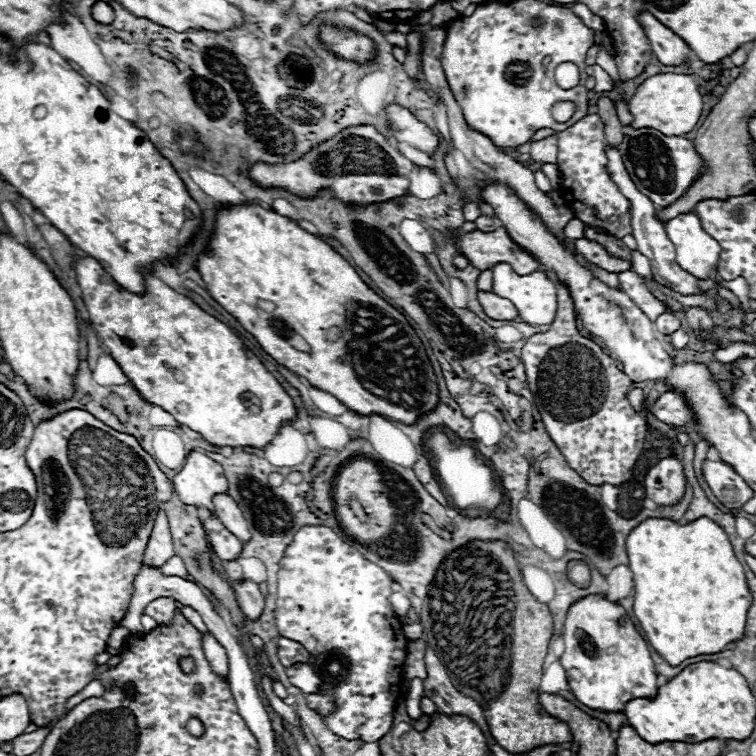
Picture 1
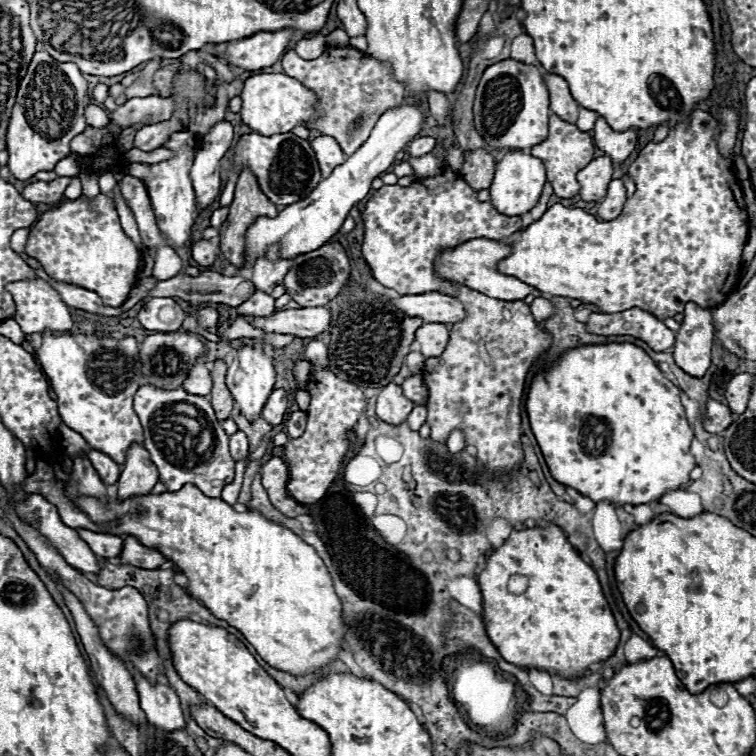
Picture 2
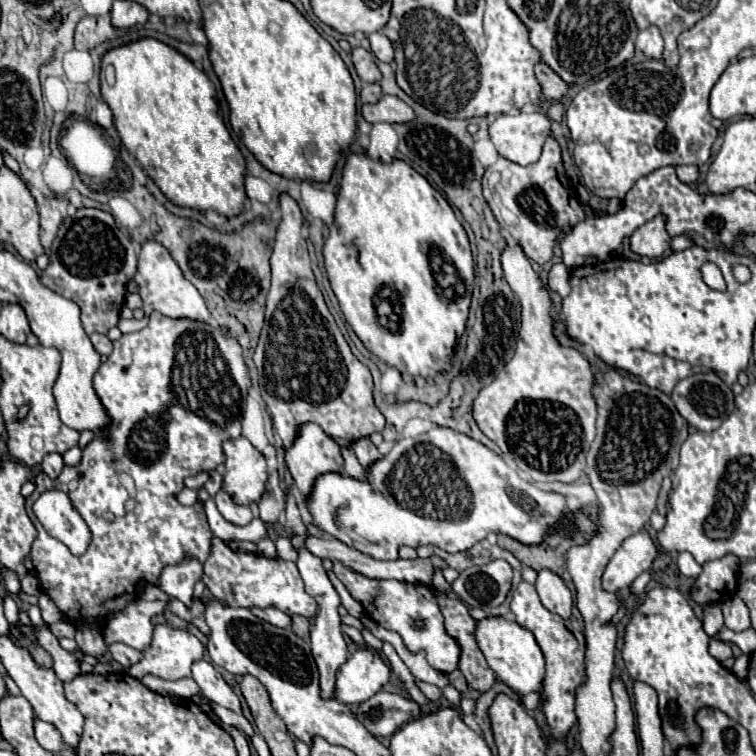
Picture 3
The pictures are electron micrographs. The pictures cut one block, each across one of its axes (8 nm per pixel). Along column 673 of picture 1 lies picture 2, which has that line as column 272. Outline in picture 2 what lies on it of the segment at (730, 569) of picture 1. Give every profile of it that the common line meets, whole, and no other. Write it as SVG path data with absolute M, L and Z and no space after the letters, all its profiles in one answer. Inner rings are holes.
M192 484L182 486L178 492L150 492L146 496L132 496L122 502L116 498L106 498L104 502L100 498L80 496L74 498L72 504L94 524L106 524L102 532L134 536L140 544L156 548L160 554L172 560L178 572L188 578L186 592L200 600L202 606L206 606L216 618L226 620L230 626L240 630L270 666L290 674L306 674L318 672L338 656L348 626L344 624L342 606L334 592L332 578L316 550L290 528L264 518L254 508L238 512L220 498L204 496Z

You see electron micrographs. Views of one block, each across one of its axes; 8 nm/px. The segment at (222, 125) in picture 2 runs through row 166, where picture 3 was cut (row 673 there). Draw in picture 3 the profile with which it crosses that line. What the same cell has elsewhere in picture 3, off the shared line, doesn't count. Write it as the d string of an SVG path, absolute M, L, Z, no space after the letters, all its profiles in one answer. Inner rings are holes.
M206 660L194 662L192 664L192 678L200 686L200 692L208 700L212 700L224 708L230 708L234 712L242 712L238 696L232 692L232 688L224 682L220 672L210 662L206 662Z

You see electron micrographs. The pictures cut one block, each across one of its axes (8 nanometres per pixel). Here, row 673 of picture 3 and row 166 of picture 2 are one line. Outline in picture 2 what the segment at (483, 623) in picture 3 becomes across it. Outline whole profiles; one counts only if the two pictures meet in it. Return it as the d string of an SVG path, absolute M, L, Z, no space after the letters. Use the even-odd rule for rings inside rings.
M506 150L504 158L496 162L496 168L494 168L494 178L490 184L492 204L496 206L496 210L508 216L524 214L538 202L544 182L546 182L546 170L538 158L534 158L526 150Z

